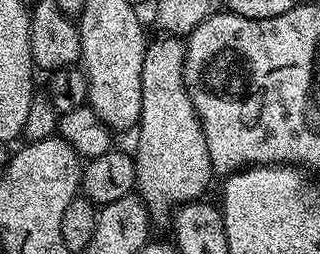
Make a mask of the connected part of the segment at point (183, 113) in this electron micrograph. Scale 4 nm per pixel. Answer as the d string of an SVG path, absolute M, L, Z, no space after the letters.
M162 34L146 43L144 68L140 72L140 116L138 134L137 193L155 219L171 213L184 202L201 199L210 186L210 153L202 122L186 91L182 69L186 44L181 37Z

